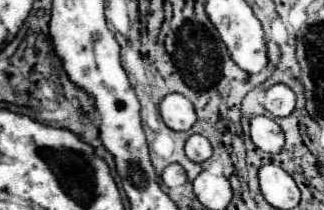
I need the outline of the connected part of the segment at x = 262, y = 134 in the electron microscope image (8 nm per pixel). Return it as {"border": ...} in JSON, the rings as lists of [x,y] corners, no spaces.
{"border":[[[265,115],[253,117],[249,121],[249,131],[251,131],[253,143],[267,153],[279,153],[285,143],[285,137],[279,125],[271,117],[265,117]]]}

